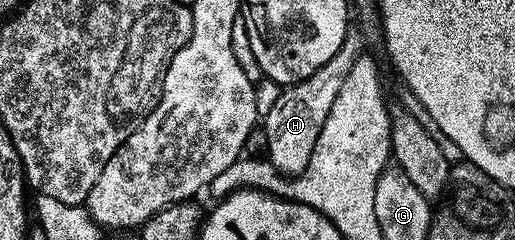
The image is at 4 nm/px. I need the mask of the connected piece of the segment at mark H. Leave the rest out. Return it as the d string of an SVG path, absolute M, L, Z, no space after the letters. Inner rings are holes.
M354 28L347 29L340 50L308 78L285 87L276 102L272 104L270 112L262 118L268 150L266 158L282 175L297 176L307 168L308 161L315 150L316 139L320 136L320 130L323 129L324 121L328 118L332 103L336 100L340 87L344 86L344 79L352 70L352 63L363 53L363 50L361 34Z

